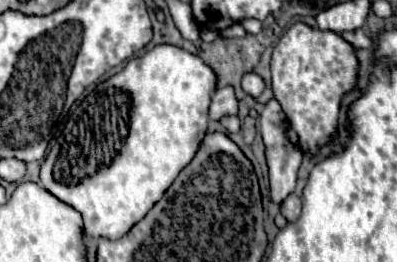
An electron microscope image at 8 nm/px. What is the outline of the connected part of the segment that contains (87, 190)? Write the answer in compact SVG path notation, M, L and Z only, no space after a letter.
M158 45L142 57L128 61L120 73L96 85L96 89L70 113L60 139L42 163L40 187L82 215L82 233L86 237L120 239L142 219L142 215L146 215L146 211L150 211L150 207L154 207L166 187L176 179L178 171L182 171L198 151L198 143L206 133L208 105L214 87L214 71L204 65L198 55L172 45Z

